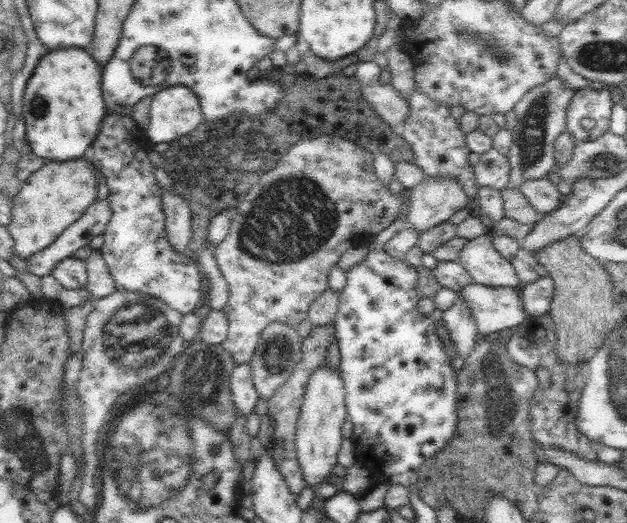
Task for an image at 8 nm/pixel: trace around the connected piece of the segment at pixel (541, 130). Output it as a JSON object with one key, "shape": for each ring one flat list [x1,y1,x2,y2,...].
{"shape":[[556,75,528,91,514,107,518,125,512,128,512,145,506,155,510,166,509,183,514,189,520,190,521,185,529,179,546,177,555,166,554,143,565,131,566,111,574,95,576,90,565,88,563,81]]}

